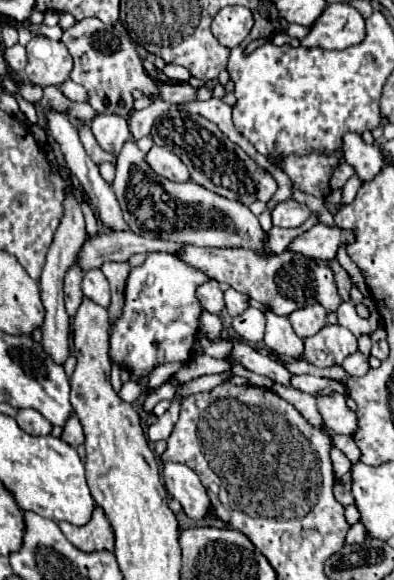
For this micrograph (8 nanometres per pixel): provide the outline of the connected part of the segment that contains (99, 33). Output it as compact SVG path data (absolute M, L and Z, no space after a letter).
M85 18L81 22L75 22L75 26L67 32L63 32L61 42L67 46L75 60L71 80L87 88L87 102L99 114L129 116L129 112L133 110L133 90L139 90L145 96L159 96L159 86L145 72L143 62L123 28L111 26L107 30L101 20Z

